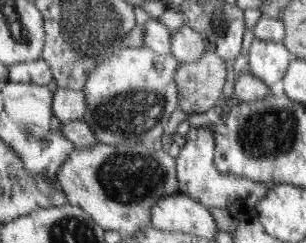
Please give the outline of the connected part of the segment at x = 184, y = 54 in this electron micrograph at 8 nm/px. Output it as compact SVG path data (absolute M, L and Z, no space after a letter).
M185 24L171 32L171 56L179 63L198 61L205 54L205 47L199 33Z

